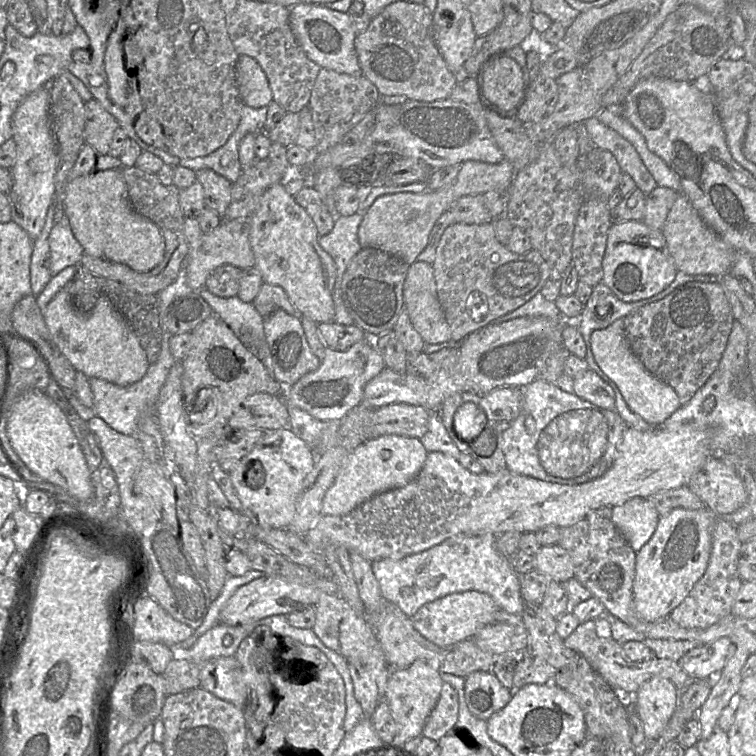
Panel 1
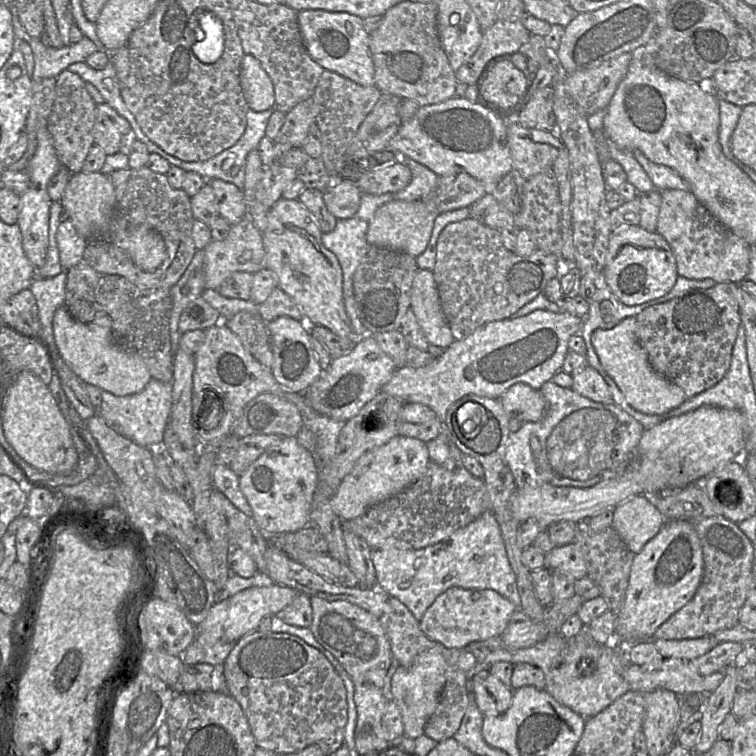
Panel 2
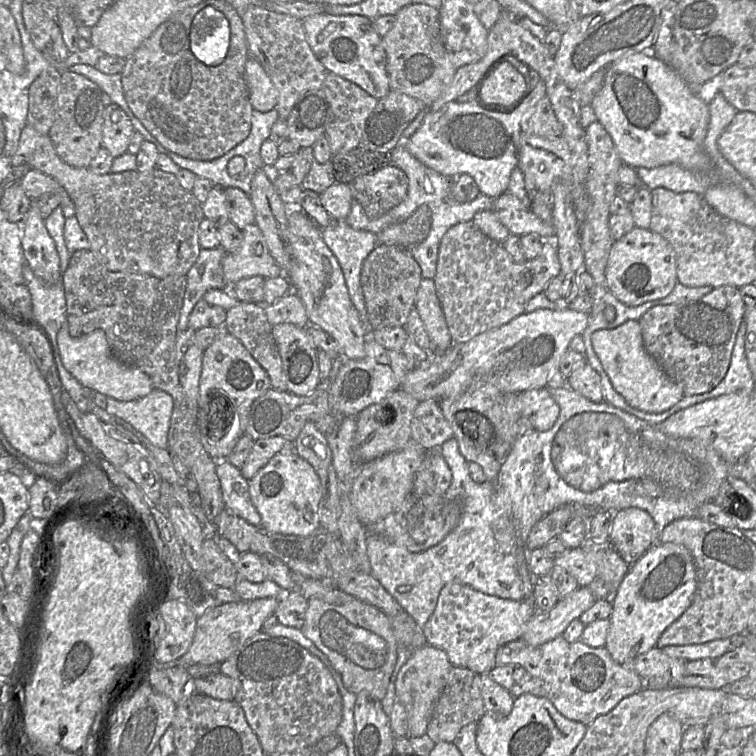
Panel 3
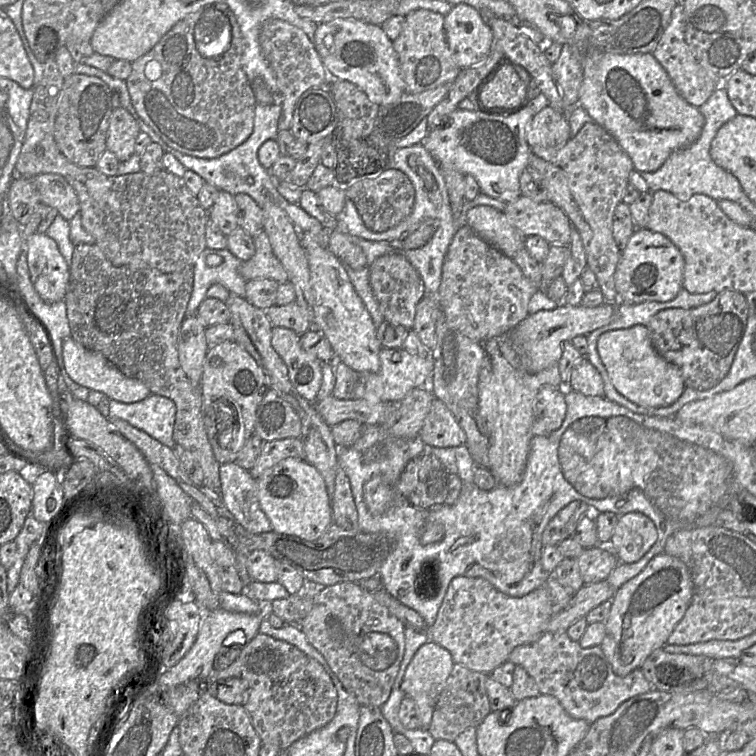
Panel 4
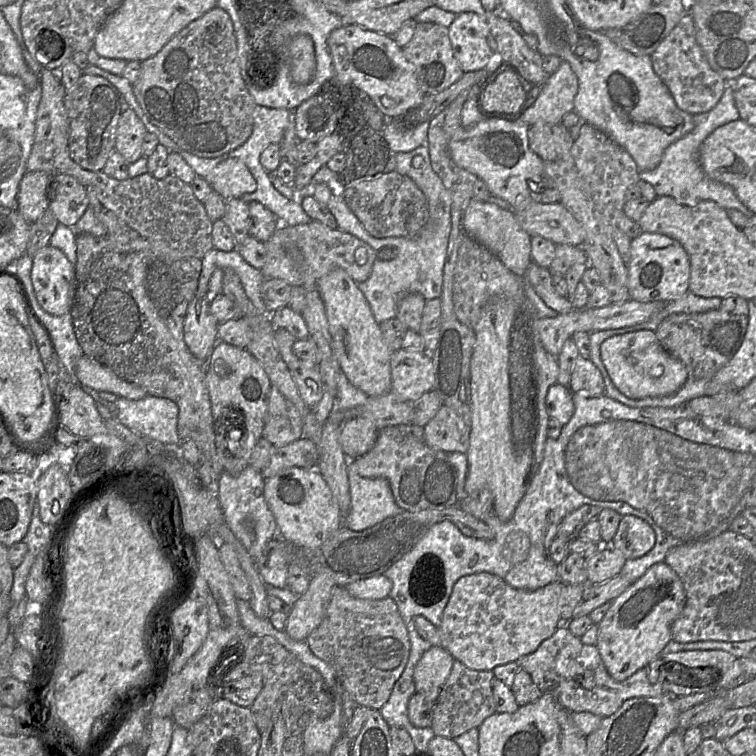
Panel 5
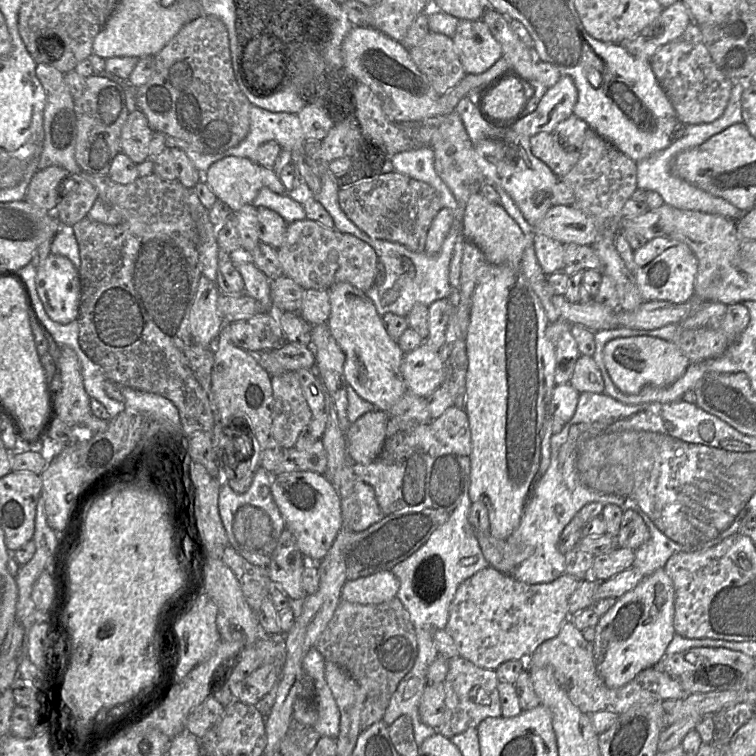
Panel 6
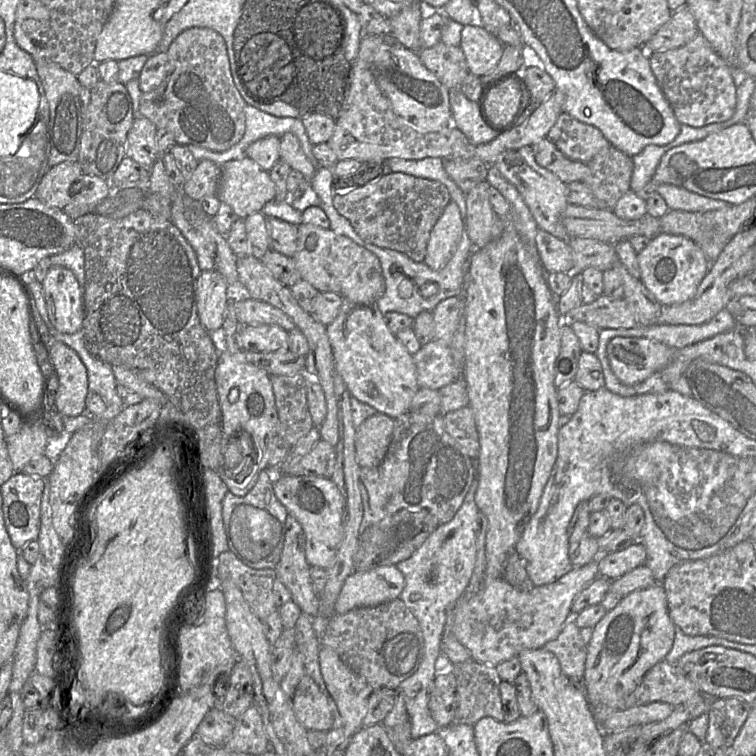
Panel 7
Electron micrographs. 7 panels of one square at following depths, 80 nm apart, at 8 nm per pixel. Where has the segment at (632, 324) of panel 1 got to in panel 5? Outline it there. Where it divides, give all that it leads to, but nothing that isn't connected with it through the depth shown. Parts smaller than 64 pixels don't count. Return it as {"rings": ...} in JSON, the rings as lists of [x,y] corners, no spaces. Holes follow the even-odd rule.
{"rings":[[[739,296],[722,299],[716,310],[693,314],[671,314],[655,330],[661,346],[686,367],[687,379],[712,379],[737,352],[749,322],[748,300]]]}

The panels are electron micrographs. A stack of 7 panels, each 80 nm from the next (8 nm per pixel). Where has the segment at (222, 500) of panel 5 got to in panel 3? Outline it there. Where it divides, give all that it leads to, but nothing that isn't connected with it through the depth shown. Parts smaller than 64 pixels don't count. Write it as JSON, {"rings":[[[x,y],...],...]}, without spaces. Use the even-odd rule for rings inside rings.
{"rings":[[[217,461],[216,473],[220,481],[225,508],[254,526],[261,526],[261,516],[252,503],[249,482],[239,468],[229,461]]]}

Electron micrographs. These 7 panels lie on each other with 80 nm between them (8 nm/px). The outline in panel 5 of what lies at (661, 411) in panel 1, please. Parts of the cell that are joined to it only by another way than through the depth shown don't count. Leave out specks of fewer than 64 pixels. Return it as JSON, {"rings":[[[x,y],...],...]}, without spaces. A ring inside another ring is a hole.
{"rings":[[[639,330],[614,335],[601,344],[600,354],[613,384],[622,394],[631,399],[673,394],[685,384],[688,378],[684,364],[661,346],[655,331]]]}

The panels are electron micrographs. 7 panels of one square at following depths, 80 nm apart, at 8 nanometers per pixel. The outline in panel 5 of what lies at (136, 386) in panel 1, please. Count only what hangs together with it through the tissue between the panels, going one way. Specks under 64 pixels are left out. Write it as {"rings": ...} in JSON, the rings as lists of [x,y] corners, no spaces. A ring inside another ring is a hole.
{"rings":[[[147,395],[131,400],[119,397],[116,418],[132,431],[163,444],[180,444],[177,431],[179,408],[168,399]]]}

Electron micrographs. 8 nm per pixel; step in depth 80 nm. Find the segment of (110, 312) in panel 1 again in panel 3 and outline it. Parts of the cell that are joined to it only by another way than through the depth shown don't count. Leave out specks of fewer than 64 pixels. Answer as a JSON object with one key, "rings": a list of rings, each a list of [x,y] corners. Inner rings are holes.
{"rings":[[[66,320],[58,331],[57,343],[66,370],[85,388],[120,401],[143,398],[154,388],[150,377],[145,372],[127,366],[113,357],[106,334],[101,329],[96,329],[80,337],[72,337]]]}

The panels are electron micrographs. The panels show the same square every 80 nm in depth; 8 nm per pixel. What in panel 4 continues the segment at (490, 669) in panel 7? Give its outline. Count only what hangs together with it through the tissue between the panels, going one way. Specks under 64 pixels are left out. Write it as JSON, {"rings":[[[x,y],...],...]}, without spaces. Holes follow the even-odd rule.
{"rings":[[[455,663],[441,691],[427,730],[435,740],[455,741],[468,727],[478,727],[484,718],[491,712],[486,680],[488,674],[472,671],[461,664]]]}

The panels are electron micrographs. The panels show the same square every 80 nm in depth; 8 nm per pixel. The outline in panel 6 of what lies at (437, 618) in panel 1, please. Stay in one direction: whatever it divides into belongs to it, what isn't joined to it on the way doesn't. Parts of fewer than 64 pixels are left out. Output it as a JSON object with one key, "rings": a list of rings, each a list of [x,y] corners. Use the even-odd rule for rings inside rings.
{"rings":[[[488,566],[458,587],[450,606],[445,631],[454,640],[459,657],[480,668],[496,670],[506,661],[526,659],[543,642],[559,634],[562,625],[568,621],[569,599],[581,581],[582,579],[564,573],[552,582],[530,585]]]}

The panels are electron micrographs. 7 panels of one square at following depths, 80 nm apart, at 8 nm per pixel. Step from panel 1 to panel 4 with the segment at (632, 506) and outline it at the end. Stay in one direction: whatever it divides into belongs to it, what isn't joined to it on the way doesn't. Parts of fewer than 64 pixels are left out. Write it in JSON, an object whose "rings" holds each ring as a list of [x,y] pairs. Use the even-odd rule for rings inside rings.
{"rings":[[[629,512],[619,516],[610,545],[619,563],[633,563],[640,560],[656,540],[653,521],[642,513]]]}

